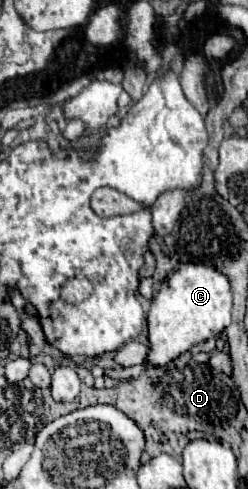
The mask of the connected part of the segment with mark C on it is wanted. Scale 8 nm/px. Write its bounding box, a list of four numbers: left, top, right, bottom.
[146,263,232,365]

